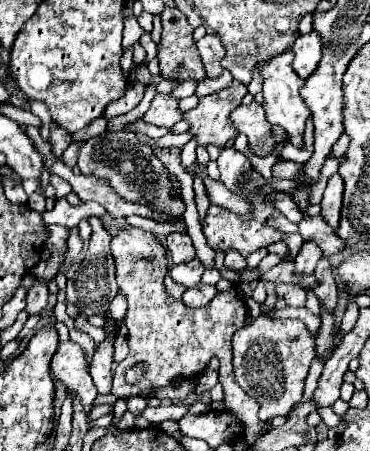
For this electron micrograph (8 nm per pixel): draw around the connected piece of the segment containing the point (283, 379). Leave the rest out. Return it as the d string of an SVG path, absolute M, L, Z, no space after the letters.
M260 314L252 324L244 326L234 334L234 376L236 382L262 406L262 422L278 416L288 416L292 406L302 398L304 380L308 376L308 368L314 360L314 336L300 320L270 320L266 314Z

